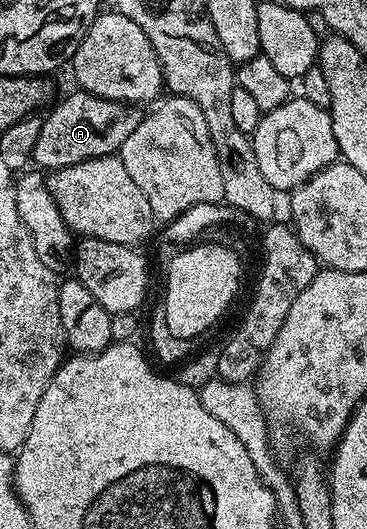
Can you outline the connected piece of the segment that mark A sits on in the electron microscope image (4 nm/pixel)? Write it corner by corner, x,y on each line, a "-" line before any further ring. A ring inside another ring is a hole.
74,90
71,96
56,104
45,113
47,116
41,117
40,135
36,138
33,163
42,170
57,170
76,166
76,162
84,162
88,158
115,155
124,146
124,138
136,130
143,117
137,107
81,90

